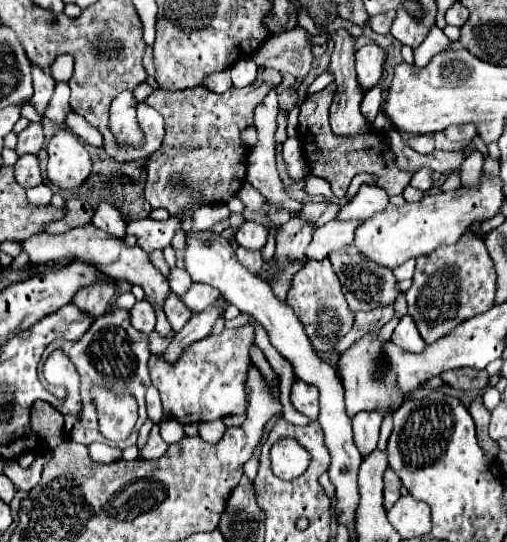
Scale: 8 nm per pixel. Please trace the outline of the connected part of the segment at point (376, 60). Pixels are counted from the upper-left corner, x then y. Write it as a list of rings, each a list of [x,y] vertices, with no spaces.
[[[371,43],[371,45],[365,45],[365,47],[357,49],[355,61],[357,61],[357,81],[361,85],[361,91],[367,93],[383,77],[385,51],[379,45]]]

